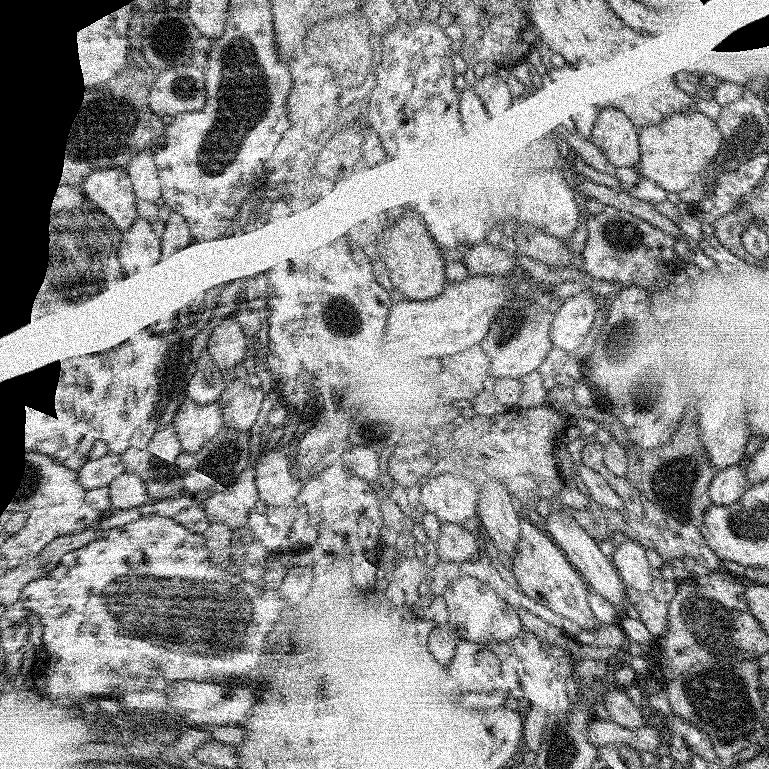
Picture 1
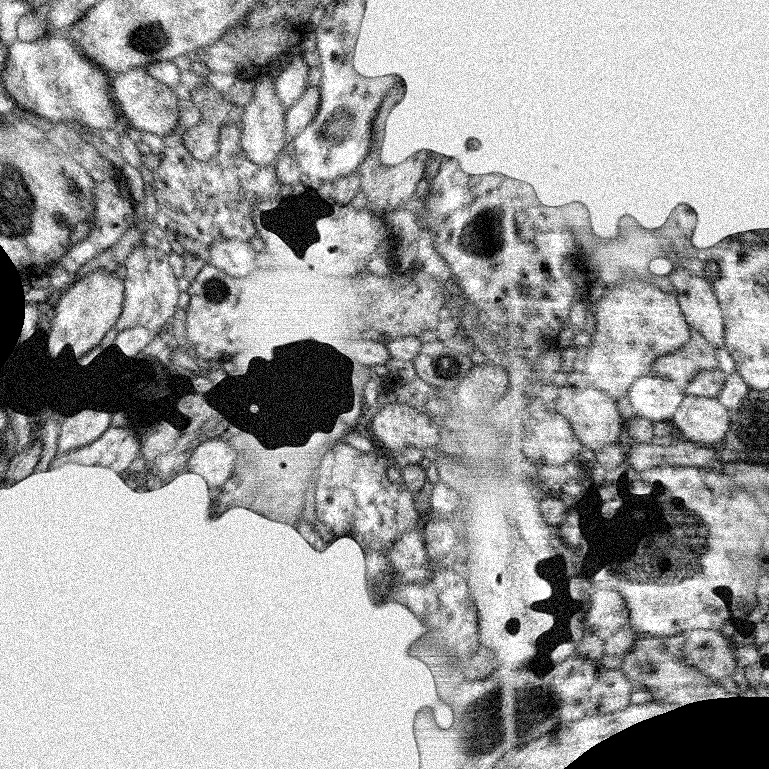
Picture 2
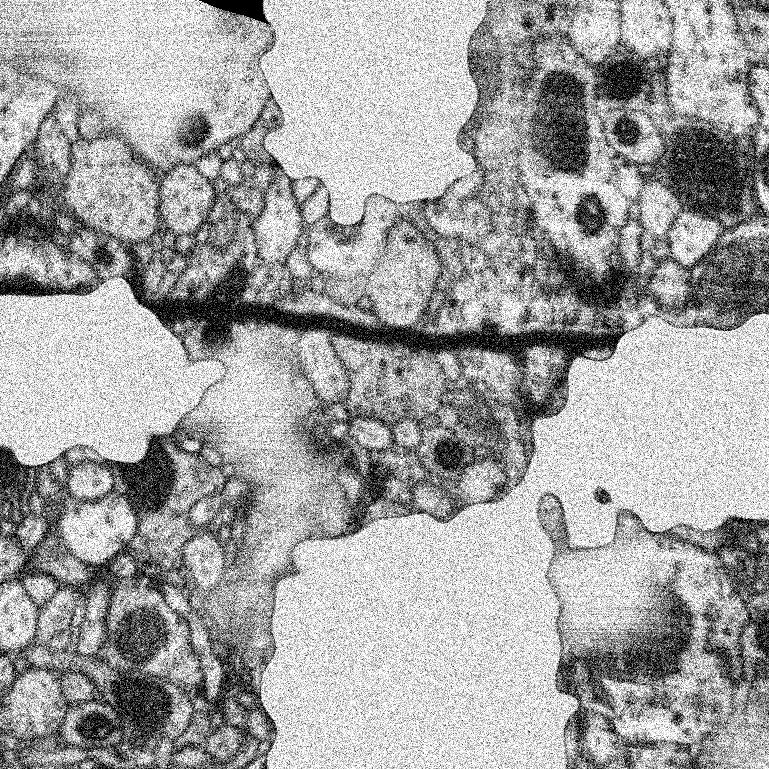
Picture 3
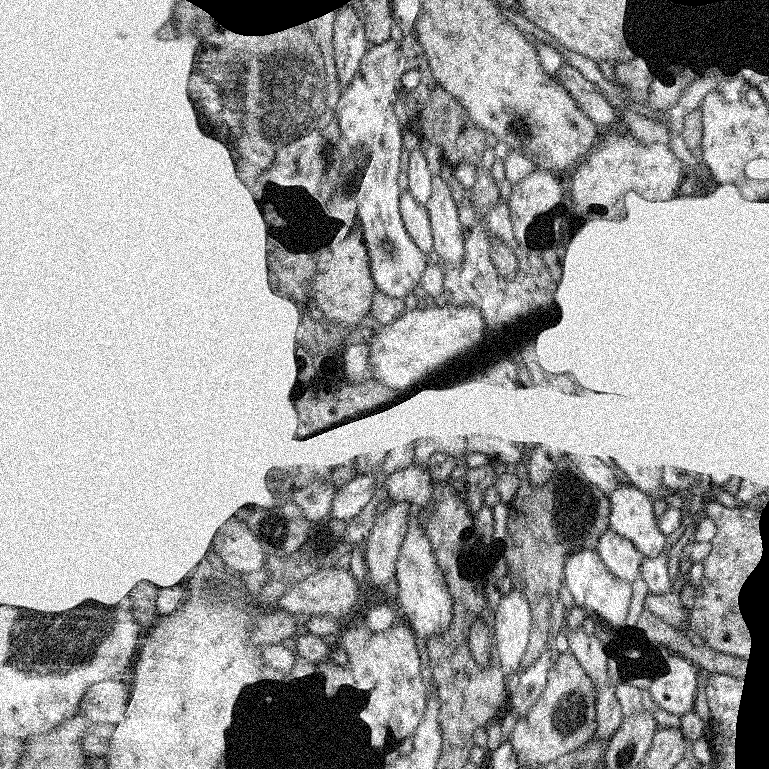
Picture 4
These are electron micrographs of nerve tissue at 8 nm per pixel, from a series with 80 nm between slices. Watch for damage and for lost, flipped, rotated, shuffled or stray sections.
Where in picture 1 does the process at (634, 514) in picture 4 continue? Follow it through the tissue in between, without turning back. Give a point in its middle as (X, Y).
(720, 416)

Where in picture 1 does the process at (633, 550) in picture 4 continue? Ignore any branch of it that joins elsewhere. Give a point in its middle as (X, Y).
(725, 488)

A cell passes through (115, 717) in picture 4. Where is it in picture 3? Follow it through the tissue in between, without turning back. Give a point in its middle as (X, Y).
(601, 741)

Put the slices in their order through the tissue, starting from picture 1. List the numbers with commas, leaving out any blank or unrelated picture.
1, 3, 2, 4

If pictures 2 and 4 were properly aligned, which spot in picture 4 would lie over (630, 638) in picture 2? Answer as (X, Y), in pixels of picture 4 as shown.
(71, 741)

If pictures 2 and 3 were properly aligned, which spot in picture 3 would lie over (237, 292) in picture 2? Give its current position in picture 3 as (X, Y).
(237, 337)

